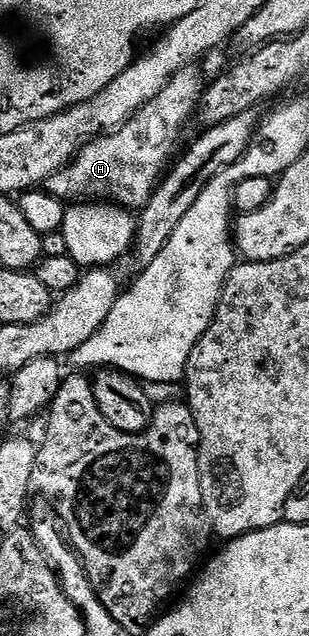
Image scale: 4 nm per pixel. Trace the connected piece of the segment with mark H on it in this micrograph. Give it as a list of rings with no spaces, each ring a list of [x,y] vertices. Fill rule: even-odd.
[[[197,67],[180,69],[130,121],[88,141],[65,168],[44,182],[45,192],[66,203],[104,201],[130,211],[144,209],[182,148],[181,136],[194,120],[206,84]]]

